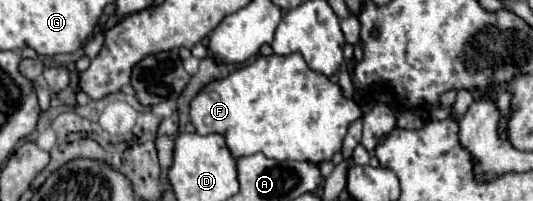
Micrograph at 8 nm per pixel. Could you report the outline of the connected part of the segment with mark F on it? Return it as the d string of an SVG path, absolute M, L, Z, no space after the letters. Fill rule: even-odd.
M301 53L271 55L271 57L259 55L253 63L247 63L235 69L225 79L207 83L193 97L189 107L191 107L189 119L195 125L197 133L199 135L221 133L235 159L263 153L277 161L297 159L297 161L311 161L317 165L323 161L331 161L331 157L337 151L341 151L349 125L361 117L361 109L353 99L347 99L343 95L343 89L339 87L339 83L333 83L329 77L309 69Z

